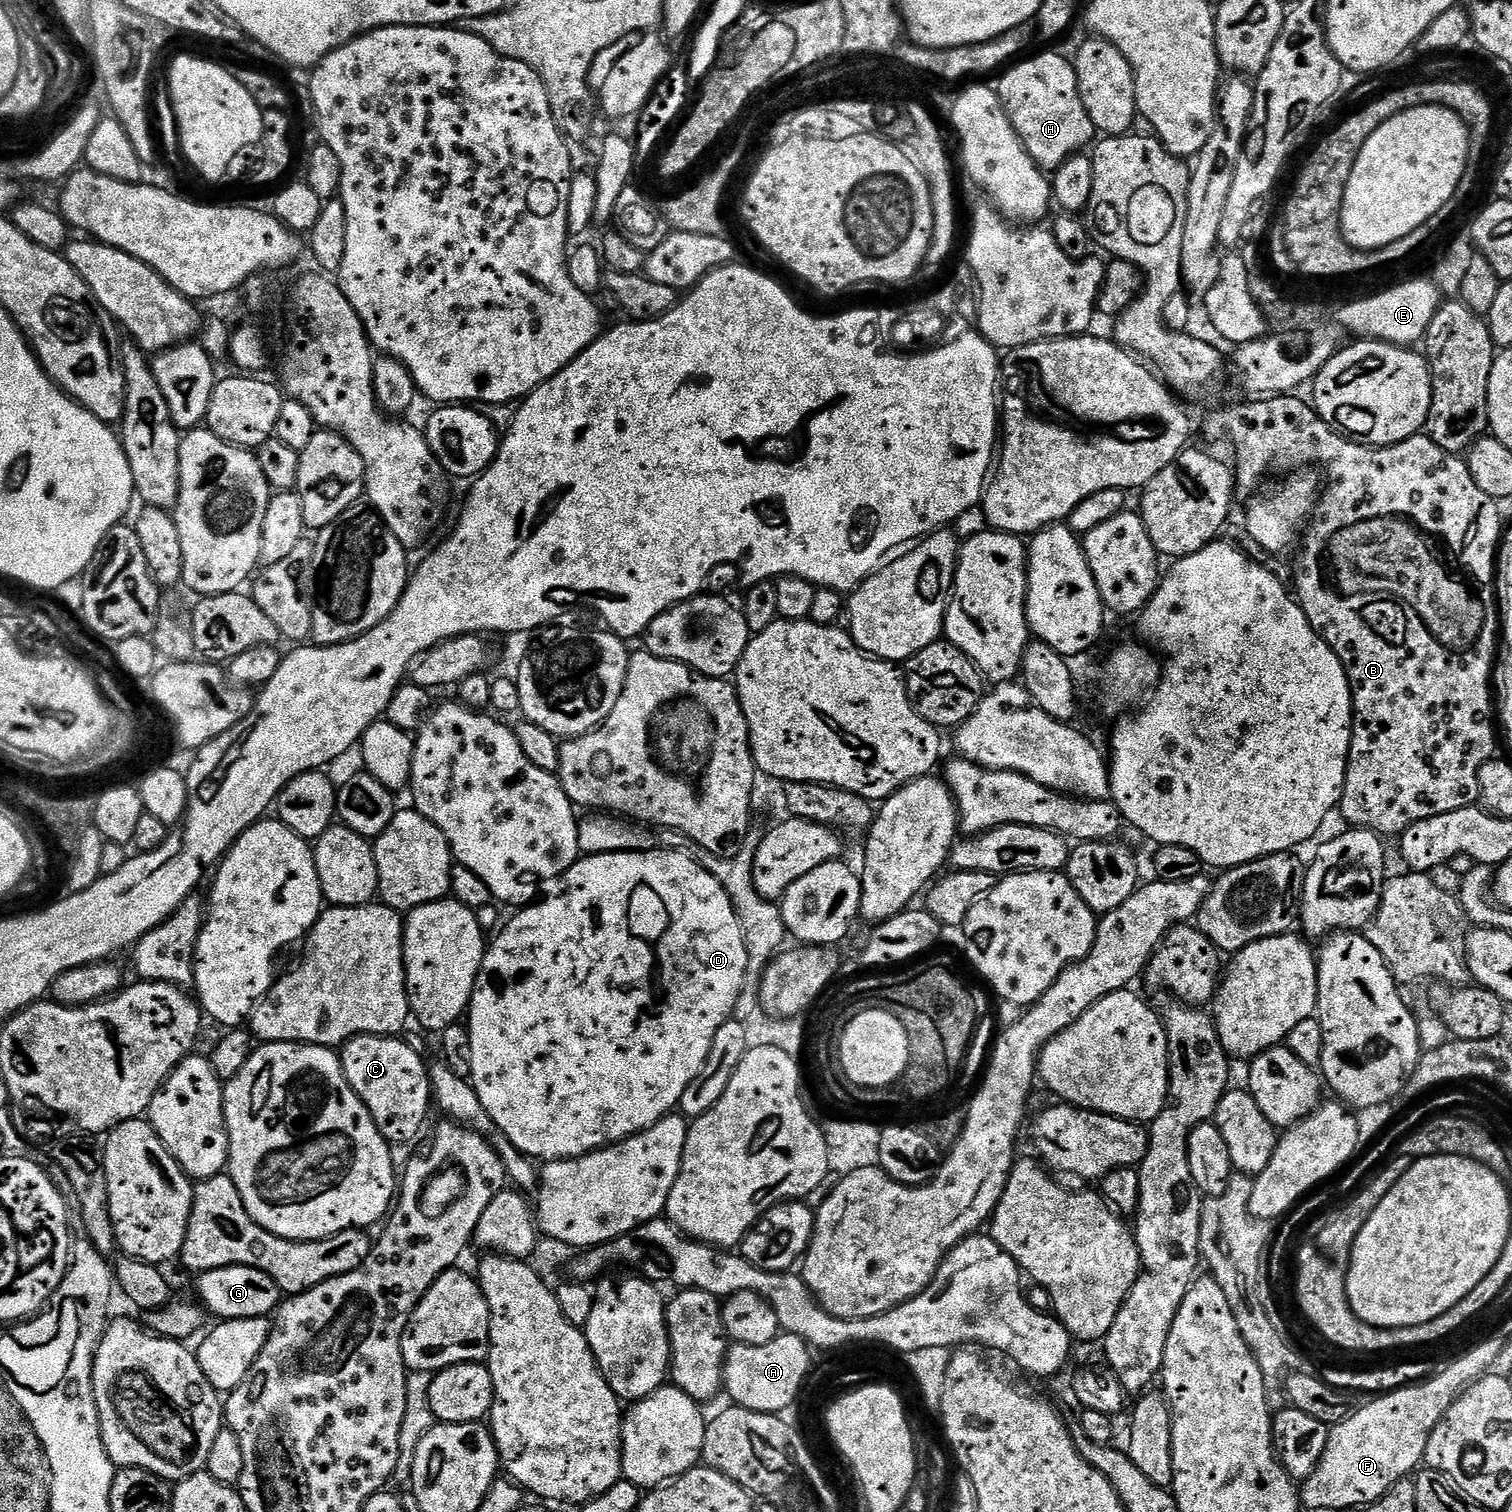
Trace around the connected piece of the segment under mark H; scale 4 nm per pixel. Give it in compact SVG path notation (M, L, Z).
M1044 52L1041 56L1023 60L1013 63L999 77L1000 101L1032 161L1042 170L1055 170L1071 156L1087 149L1093 143L1092 136L1097 135L1097 130L1082 106L1076 65L1069 57L1067 60L1056 52Z

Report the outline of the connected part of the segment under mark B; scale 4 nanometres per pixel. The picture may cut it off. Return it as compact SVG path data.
M1285 394L1283 396L1269 396L1267 398L1252 398L1247 402L1249 404L1232 404L1229 408L1224 408L1221 412L1216 412L1208 420L1208 432L1212 436L1225 436L1230 443L1236 447L1236 456L1240 459L1240 465L1237 463L1234 468L1237 489L1242 493L1255 493L1260 483L1264 480L1264 475L1275 466L1278 471L1284 472L1280 474L1292 474L1297 470L1303 469L1304 464L1321 464L1322 467L1328 468L1328 489L1323 489L1322 495L1319 497L1316 511L1311 517L1310 523L1307 525L1306 531L1302 536L1302 543L1299 545L1296 556L1296 588L1294 587L1294 596L1298 601L1300 608L1306 614L1306 618L1310 622L1310 626L1314 626L1314 630L1321 638L1329 644L1334 650L1334 654L1338 654L1338 658L1342 662L1342 666L1348 675L1348 685L1352 687L1352 741L1350 742L1350 754L1348 755L1348 769L1346 770L1346 782L1344 789L1340 795L1338 805L1338 816L1345 820L1345 825L1352 828L1368 828L1370 831L1379 834L1381 837L1398 838L1410 826L1414 826L1414 822L1422 822L1426 818L1438 818L1438 814L1450 814L1454 810L1462 810L1463 808L1471 808L1480 799L1480 787L1478 786L1478 774L1482 770L1482 766L1486 766L1486 762L1493 759L1496 748L1496 732L1498 736L1498 724L1494 719L1494 665L1498 660L1498 549L1501 547L1500 541L1500 508L1501 505L1494 499L1490 498L1490 494L1484 493L1478 486L1478 482L1474 482L1474 474L1470 474L1468 469L1468 461L1463 455L1443 452L1438 446L1438 442L1434 442L1432 437L1427 434L1417 434L1406 438L1397 444L1391 444L1385 448L1373 448L1367 444L1357 444L1355 440L1350 440L1346 436L1334 431L1325 420L1316 412L1315 407L1307 399L1299 400L1299 395Z

